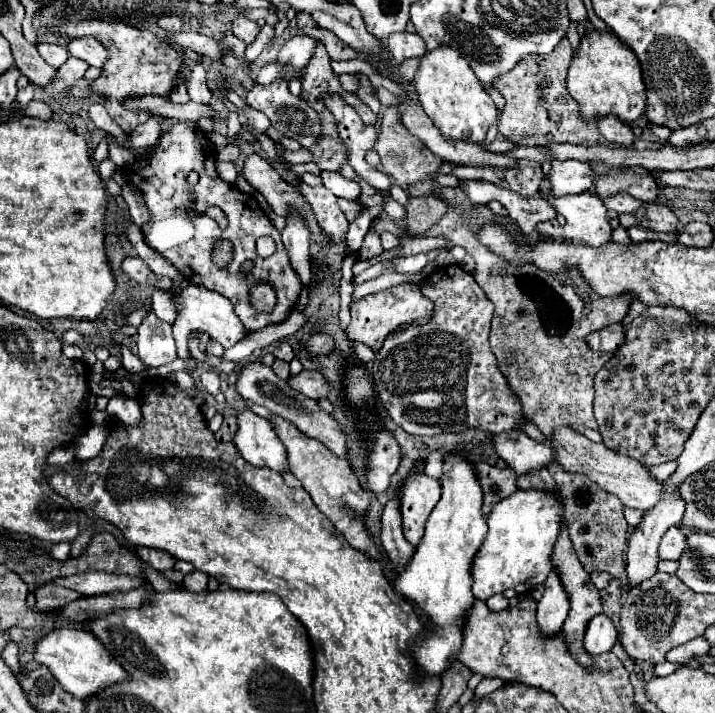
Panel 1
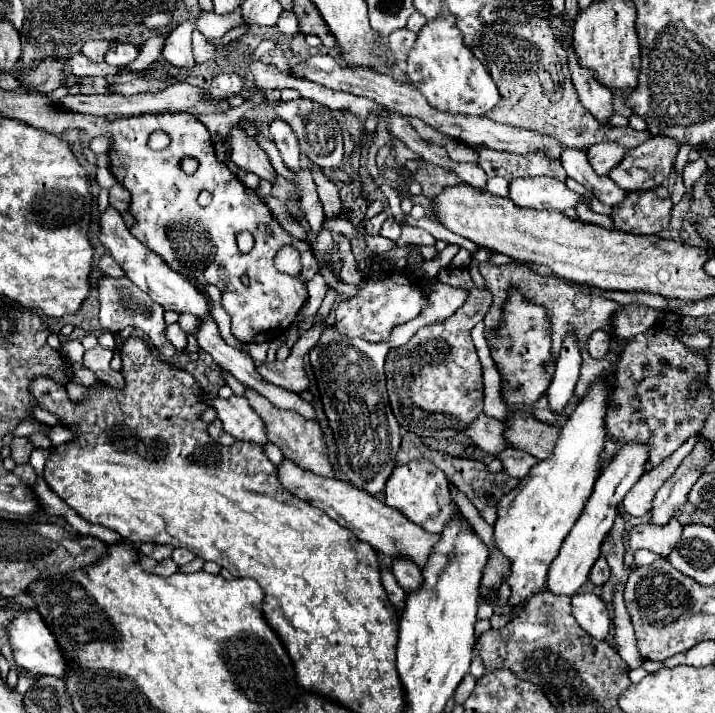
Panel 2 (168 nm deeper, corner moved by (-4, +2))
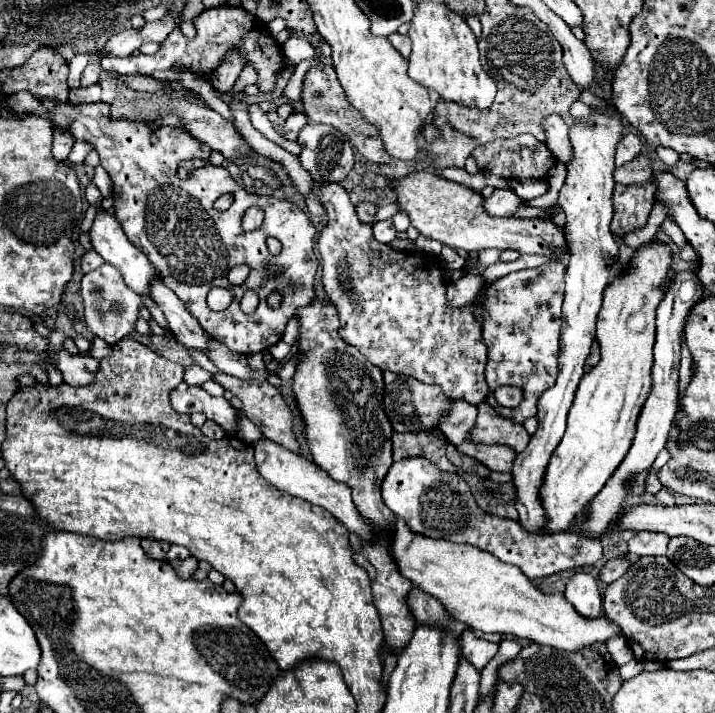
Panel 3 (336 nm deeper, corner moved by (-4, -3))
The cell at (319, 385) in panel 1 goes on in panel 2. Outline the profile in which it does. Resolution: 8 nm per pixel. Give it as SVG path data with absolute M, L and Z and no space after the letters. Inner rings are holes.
M323 319L305 332L291 348L291 354L287 360L283 360L283 362L275 360L275 362L265 362L265 364L257 366L261 376L265 380L269 380L271 384L287 388L287 390L297 392L297 394L309 390L309 378L307 378L303 368L304 358L307 352L317 344L325 327L326 323Z

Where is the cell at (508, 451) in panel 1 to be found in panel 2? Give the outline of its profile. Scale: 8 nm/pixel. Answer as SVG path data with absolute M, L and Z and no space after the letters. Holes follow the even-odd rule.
M487 414L479 416L469 428L467 428L467 436L481 448L485 450L487 454L493 454L497 456L499 452L503 452L505 448L509 448L509 442L505 440L505 430L503 428L503 422L497 420L497 418L491 418Z

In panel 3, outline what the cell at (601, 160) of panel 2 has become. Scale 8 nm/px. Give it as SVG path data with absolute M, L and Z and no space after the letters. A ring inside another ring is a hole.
M633 133L625 135L625 137L621 139L621 143L619 143L619 147L617 147L615 165L621 167L621 165L625 165L627 161L635 159L635 157L641 153L641 147L643 147L643 143L641 143L641 137L639 137L639 135L633 135Z

